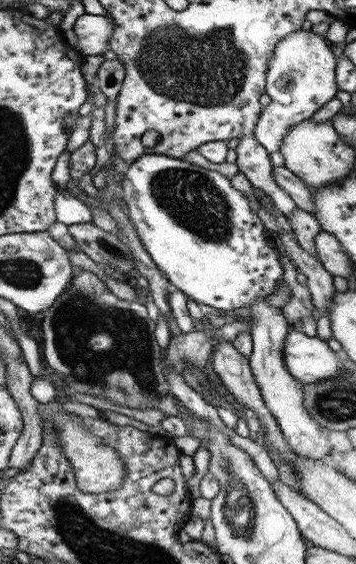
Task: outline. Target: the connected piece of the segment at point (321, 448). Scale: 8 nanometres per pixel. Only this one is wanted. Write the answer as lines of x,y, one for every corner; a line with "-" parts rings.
260,298
252,303
251,312
251,337
253,338
253,351
250,356
253,375
256,376
257,383
261,388
260,394
263,396
264,404
274,415
274,420
278,428
282,430
284,440
300,458
310,458
310,460
328,461
328,457
333,453
332,446
328,442
330,431
322,429
310,413
304,407
304,390
300,382
288,372
287,365
284,364
283,350
284,339
290,330
290,324
282,308
274,307
268,299

